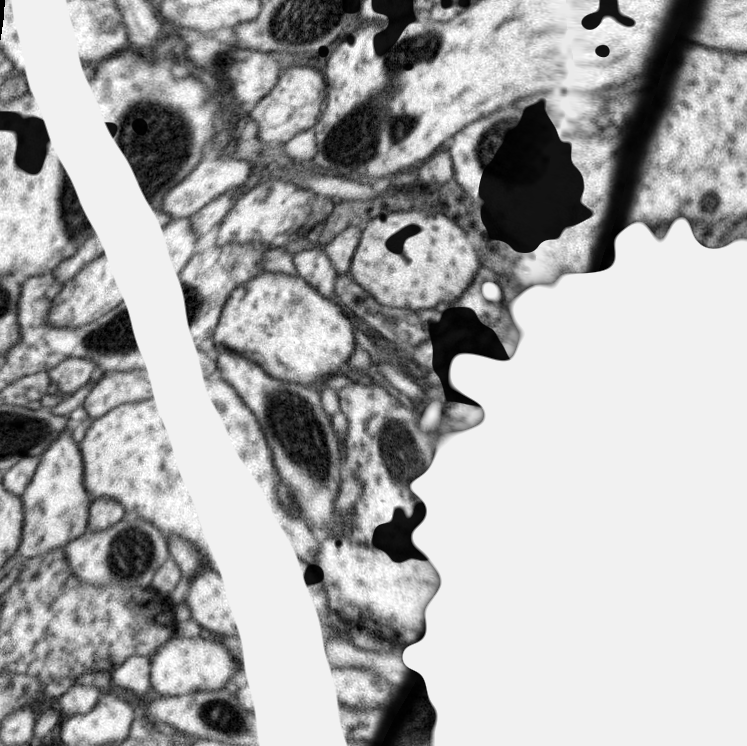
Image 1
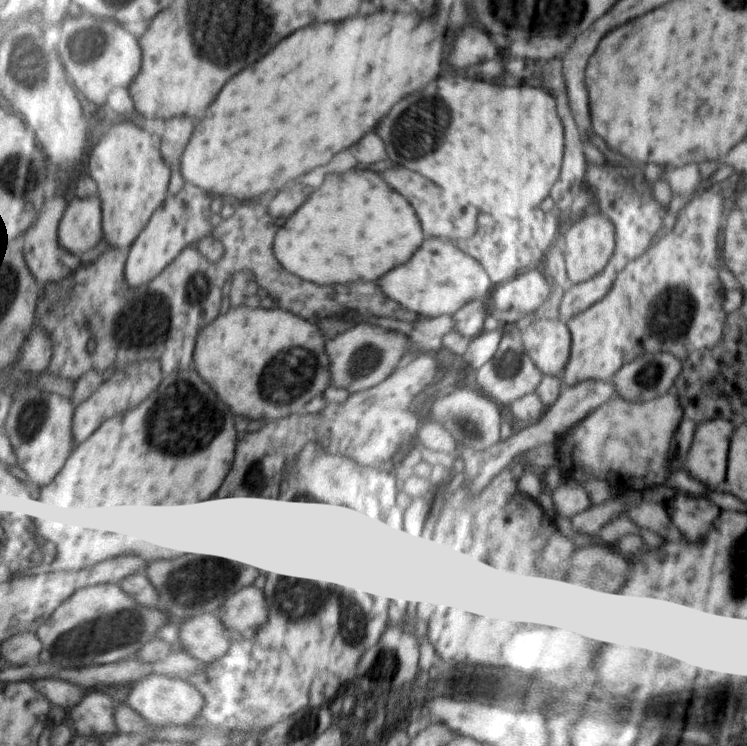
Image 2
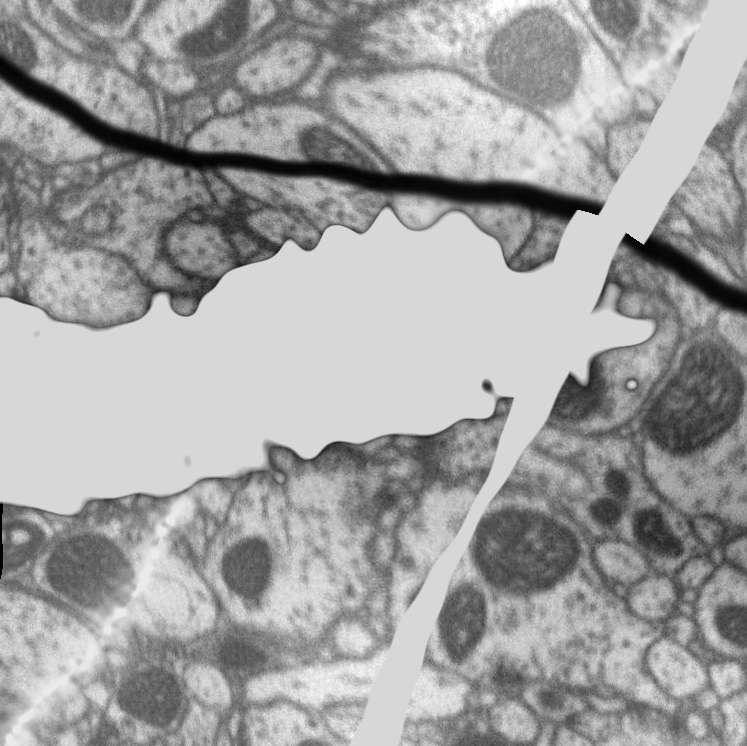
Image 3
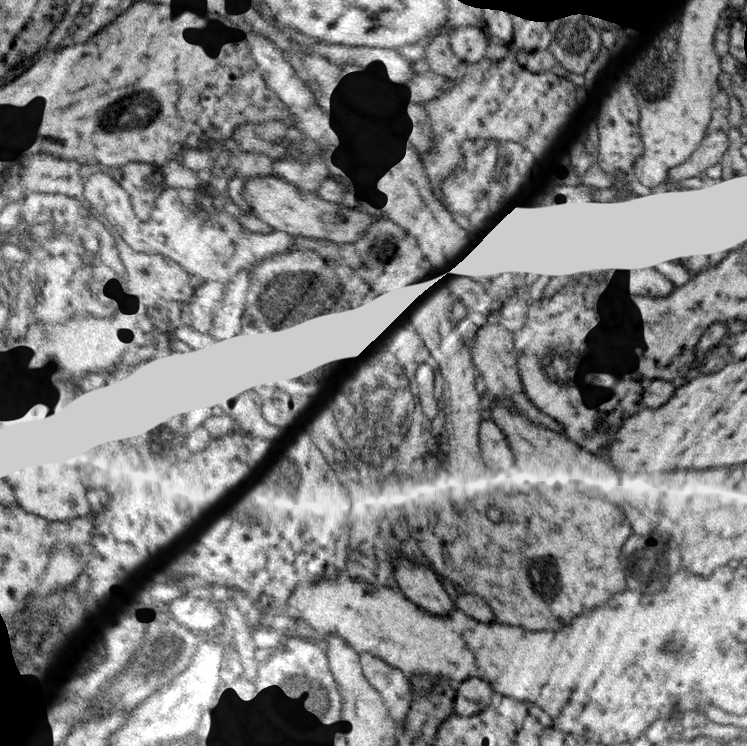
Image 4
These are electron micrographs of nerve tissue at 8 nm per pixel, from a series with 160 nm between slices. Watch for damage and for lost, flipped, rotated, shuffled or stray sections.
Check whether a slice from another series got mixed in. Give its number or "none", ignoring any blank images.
4

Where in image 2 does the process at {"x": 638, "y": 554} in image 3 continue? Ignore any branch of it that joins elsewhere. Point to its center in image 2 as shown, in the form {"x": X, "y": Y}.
{"x": 245, "y": 611}

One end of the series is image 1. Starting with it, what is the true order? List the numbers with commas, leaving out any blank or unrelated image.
1, 2, 3

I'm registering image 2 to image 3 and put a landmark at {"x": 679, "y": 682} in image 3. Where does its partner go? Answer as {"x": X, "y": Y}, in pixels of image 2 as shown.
{"x": 139, "y": 706}

